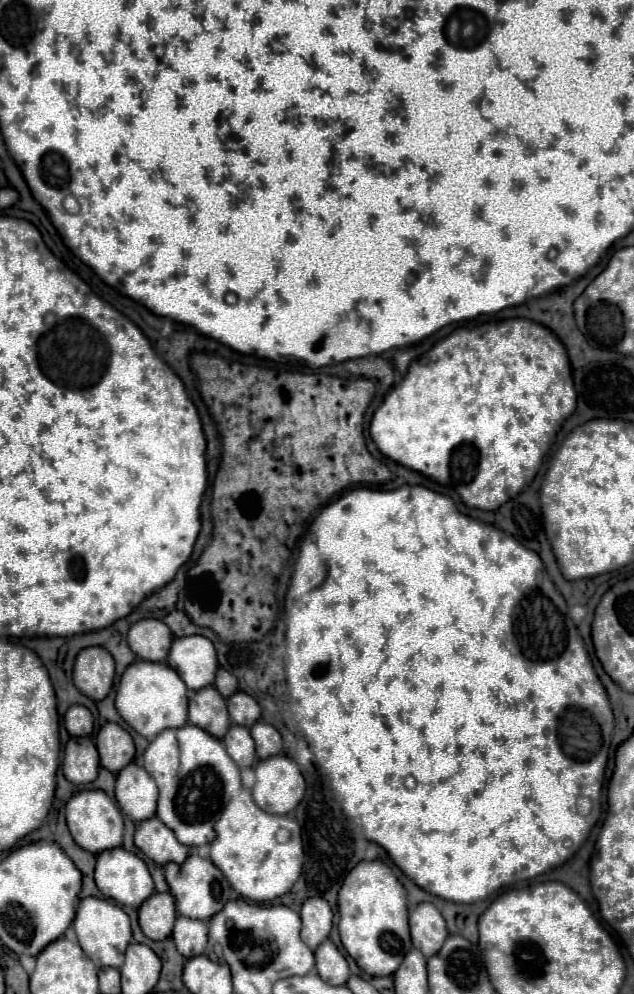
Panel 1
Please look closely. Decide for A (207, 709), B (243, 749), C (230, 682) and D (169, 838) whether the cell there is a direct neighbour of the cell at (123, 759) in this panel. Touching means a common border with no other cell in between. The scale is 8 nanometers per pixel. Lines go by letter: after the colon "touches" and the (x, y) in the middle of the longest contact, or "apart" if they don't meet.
A: apart
B: apart
C: apart
D: apart

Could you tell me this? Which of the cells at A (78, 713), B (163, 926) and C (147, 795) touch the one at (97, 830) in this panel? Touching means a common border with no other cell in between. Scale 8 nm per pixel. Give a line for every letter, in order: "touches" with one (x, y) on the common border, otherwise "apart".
A: apart
B: apart
C: touches (120, 808)

